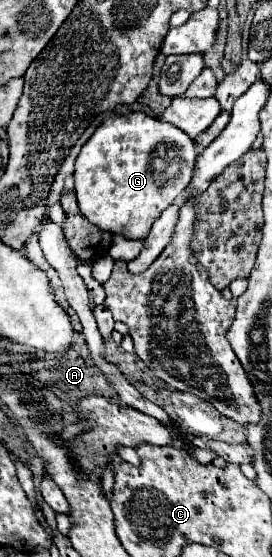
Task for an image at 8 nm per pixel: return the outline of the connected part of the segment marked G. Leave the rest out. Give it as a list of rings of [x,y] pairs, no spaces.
[[[144,111],[112,117],[98,125],[94,135],[84,143],[78,159],[76,159],[76,195],[78,207],[88,221],[104,231],[124,235],[128,239],[146,239],[152,223],[162,215],[162,209],[170,207],[174,199],[188,187],[192,179],[192,169],[196,161],[194,141],[180,131],[178,127],[158,121]]]

